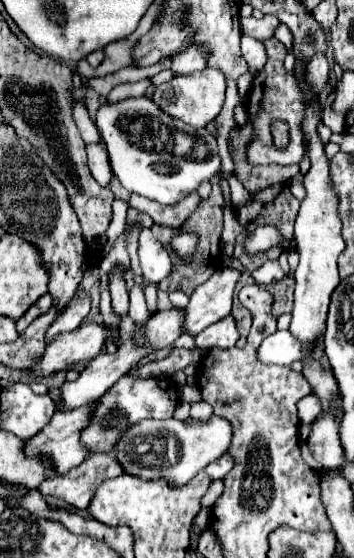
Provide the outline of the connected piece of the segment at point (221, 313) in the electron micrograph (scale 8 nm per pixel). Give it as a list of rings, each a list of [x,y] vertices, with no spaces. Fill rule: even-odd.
[[[225,268],[217,270],[205,284],[197,286],[191,294],[191,302],[187,310],[187,328],[191,336],[197,336],[207,326],[223,320],[231,314],[233,306],[233,292],[241,278],[241,270]]]

